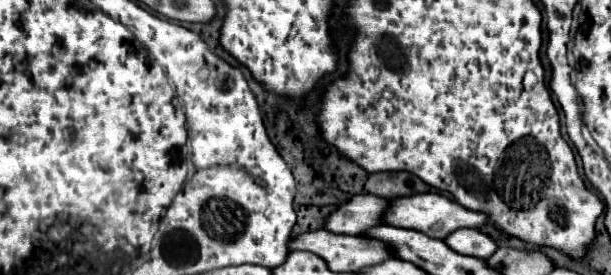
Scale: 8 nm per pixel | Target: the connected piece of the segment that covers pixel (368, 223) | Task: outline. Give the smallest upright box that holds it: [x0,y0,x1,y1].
[323,194,387,234]

